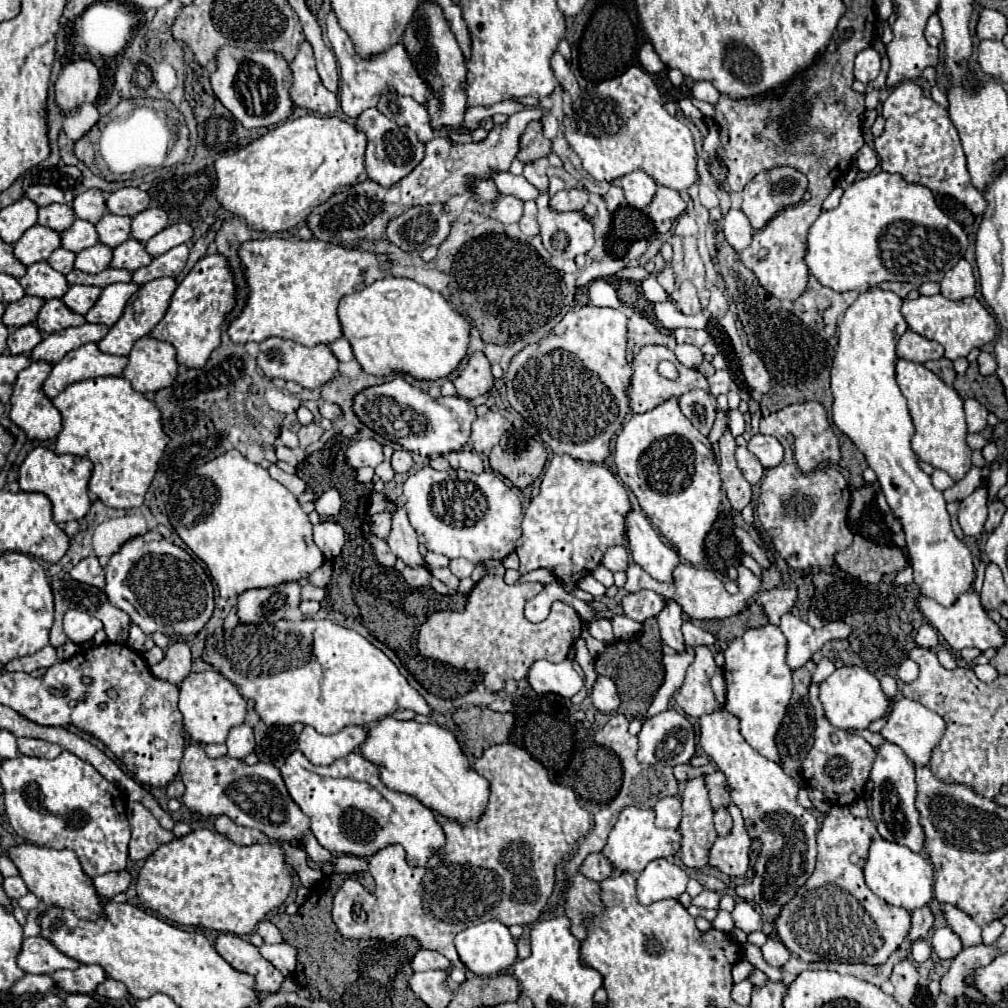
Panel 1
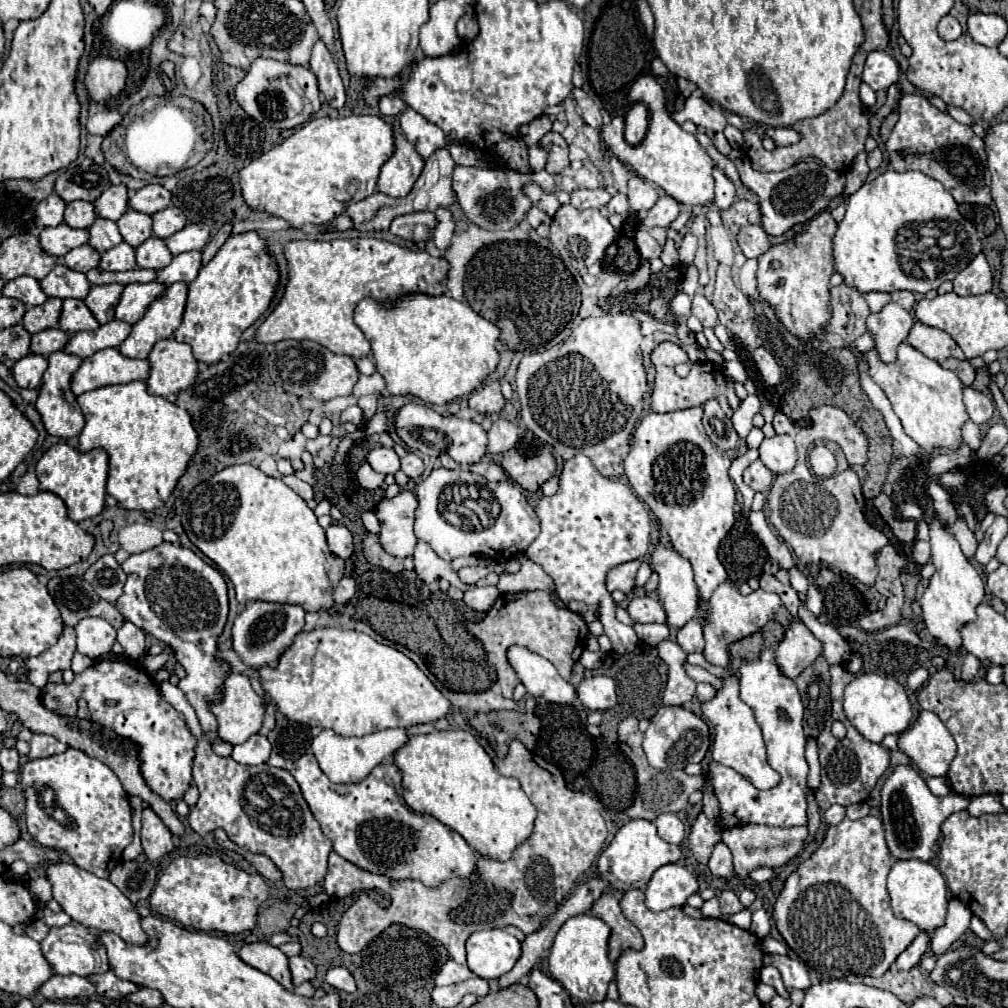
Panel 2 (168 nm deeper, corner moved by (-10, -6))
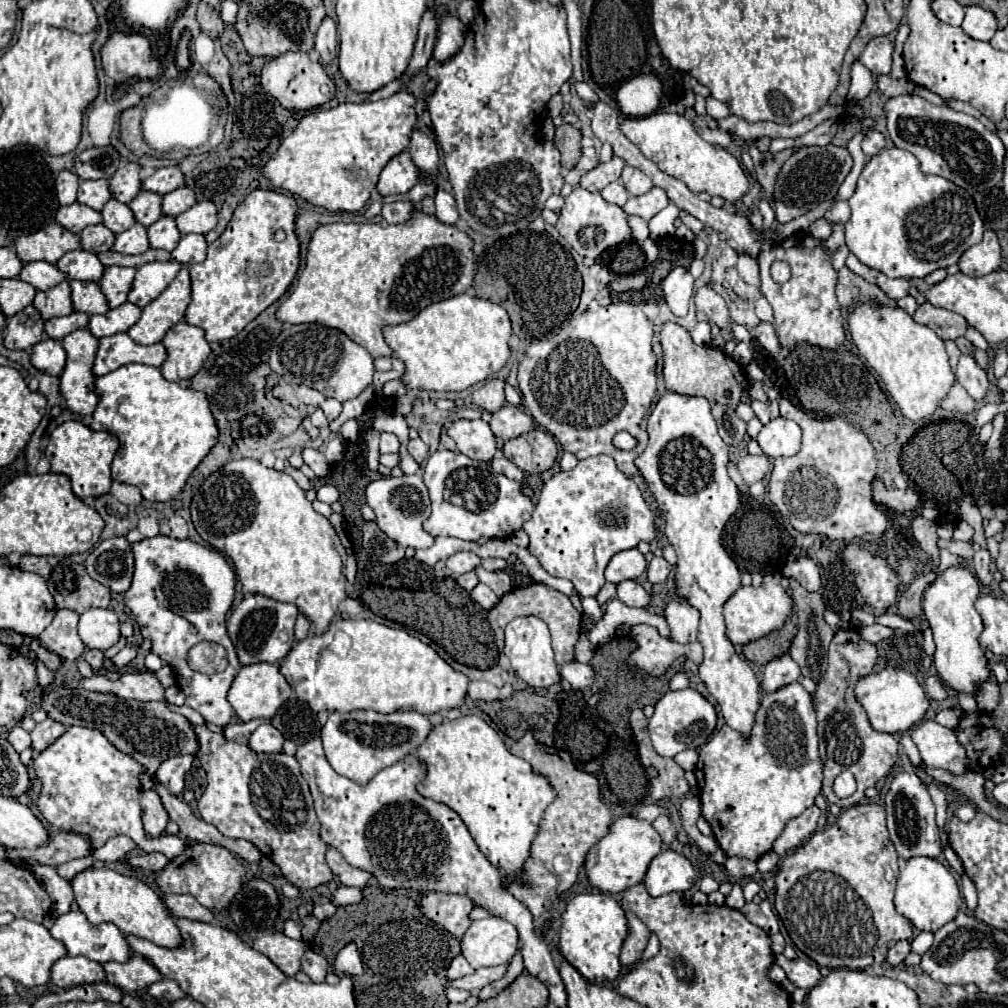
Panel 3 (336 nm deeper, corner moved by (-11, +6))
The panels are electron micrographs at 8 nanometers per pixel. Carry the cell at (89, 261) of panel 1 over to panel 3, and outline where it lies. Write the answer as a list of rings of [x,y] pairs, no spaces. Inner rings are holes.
[[[135,222],[133,228],[117,234],[113,250],[123,252],[123,254],[141,254],[141,252],[149,250],[147,228],[143,224],[139,224],[139,222]]]

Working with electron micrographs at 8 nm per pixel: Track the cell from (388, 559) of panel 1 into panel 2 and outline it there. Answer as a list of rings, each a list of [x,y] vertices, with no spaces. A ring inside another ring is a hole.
[[[366,534],[366,538],[364,538],[364,556],[366,556],[366,560],[370,564],[380,566],[380,568],[384,568],[388,572],[402,572],[404,570],[404,566],[402,566],[404,560],[398,558],[398,556],[388,554],[382,548],[382,544],[380,544],[376,534]]]

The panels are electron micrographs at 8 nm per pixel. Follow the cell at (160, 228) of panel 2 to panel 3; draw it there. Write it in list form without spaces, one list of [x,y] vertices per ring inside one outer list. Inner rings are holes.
[[[181,186],[181,188],[177,188],[177,190],[173,190],[173,192],[163,196],[163,212],[167,216],[175,218],[181,212],[189,210],[195,202],[197,202],[195,200],[195,192],[191,188],[187,188],[187,186]]]

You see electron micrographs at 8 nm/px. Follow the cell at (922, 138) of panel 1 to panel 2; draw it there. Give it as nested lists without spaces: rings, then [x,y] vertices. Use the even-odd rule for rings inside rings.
[[[922,92],[904,94],[900,100],[900,120],[896,122],[888,142],[886,152],[890,164],[896,172],[918,170],[934,180],[938,180],[958,204],[982,204],[990,206],[990,176],[984,156],[982,140],[972,132],[970,126],[956,122],[950,114],[938,110],[930,104],[928,96]]]

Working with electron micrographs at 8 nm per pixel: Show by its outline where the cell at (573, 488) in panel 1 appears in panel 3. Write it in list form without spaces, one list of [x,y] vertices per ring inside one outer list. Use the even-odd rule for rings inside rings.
[[[609,456],[583,458],[573,470],[557,472],[549,482],[545,482],[533,516],[523,524],[523,530],[529,536],[527,550],[531,556],[535,556],[551,576],[571,580],[581,596],[597,596],[599,588],[605,584],[603,572],[613,554],[635,548],[639,542],[651,542],[657,534],[653,512],[643,500],[639,486],[623,472],[619,472],[615,460]]]

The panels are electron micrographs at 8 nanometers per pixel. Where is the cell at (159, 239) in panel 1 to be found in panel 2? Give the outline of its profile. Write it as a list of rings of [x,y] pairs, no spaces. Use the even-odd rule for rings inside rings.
[[[188,224],[180,232],[166,238],[166,246],[172,252],[172,256],[178,256],[182,252],[190,250],[202,250],[210,240],[210,228],[206,224]]]

